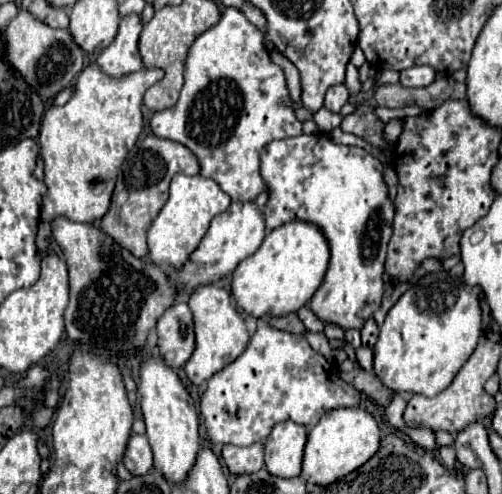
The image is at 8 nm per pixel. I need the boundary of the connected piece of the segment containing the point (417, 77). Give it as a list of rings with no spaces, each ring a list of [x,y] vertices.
[[[413,66],[401,72],[401,84],[407,88],[419,88],[419,86],[429,86],[429,82],[435,82],[437,70],[431,66]]]

